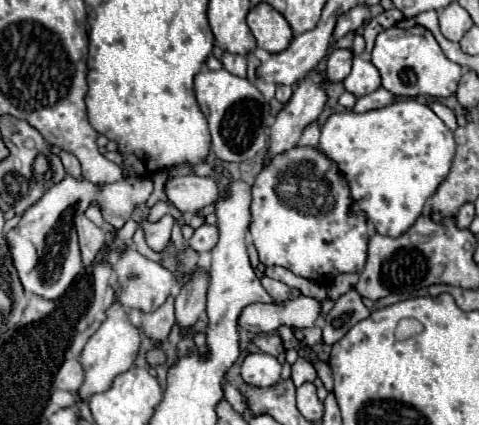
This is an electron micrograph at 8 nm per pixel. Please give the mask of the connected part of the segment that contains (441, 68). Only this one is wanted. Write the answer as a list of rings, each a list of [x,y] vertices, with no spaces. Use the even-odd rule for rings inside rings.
[[[424,27],[414,29],[386,29],[376,37],[376,45],[372,51],[372,63],[380,71],[382,87],[388,89],[396,97],[450,97],[456,93],[458,81],[462,77],[462,67],[446,59],[434,35]]]

